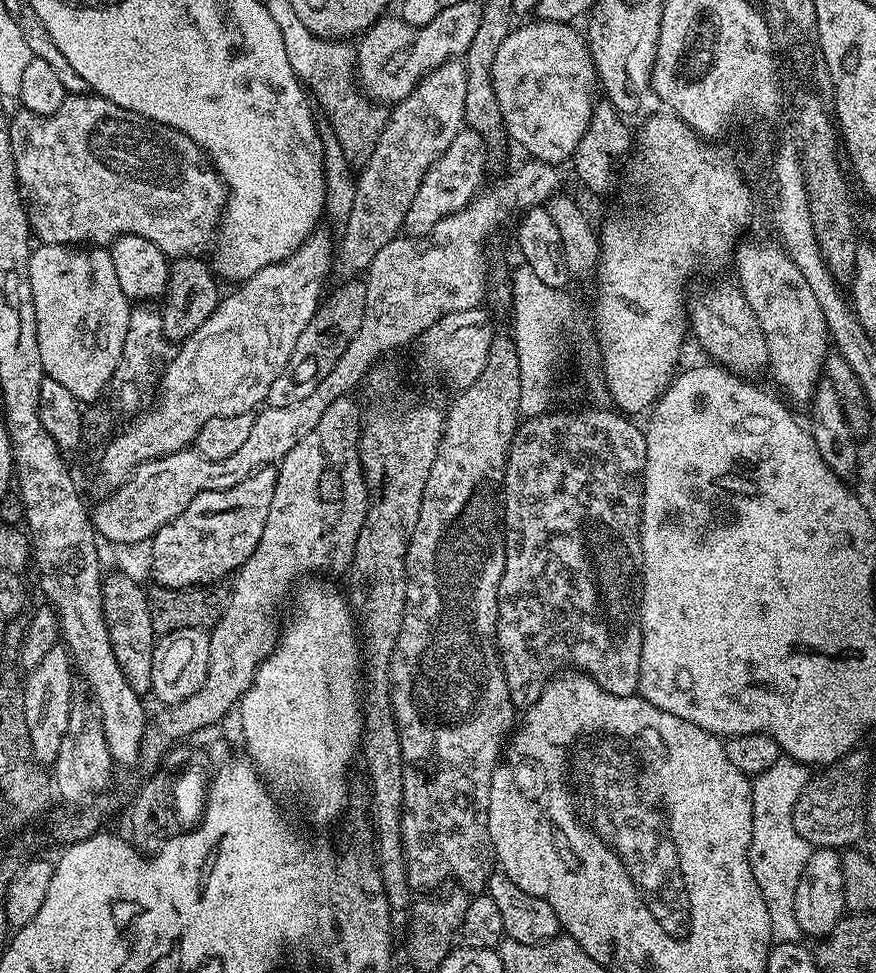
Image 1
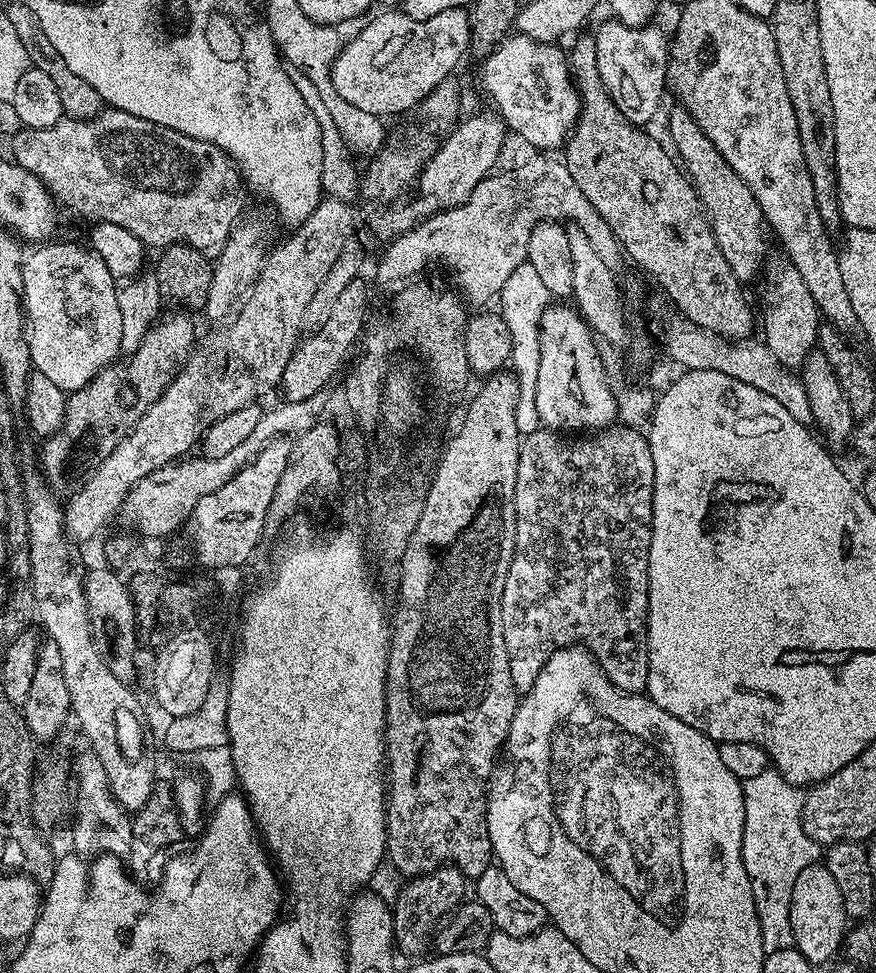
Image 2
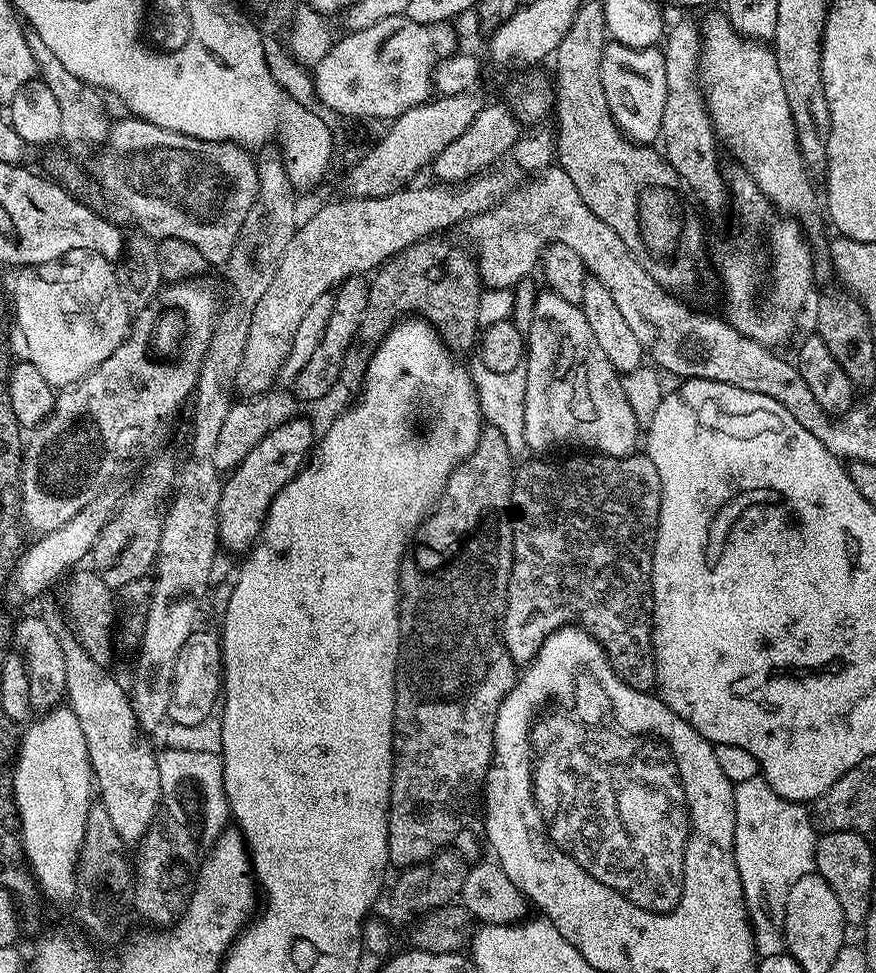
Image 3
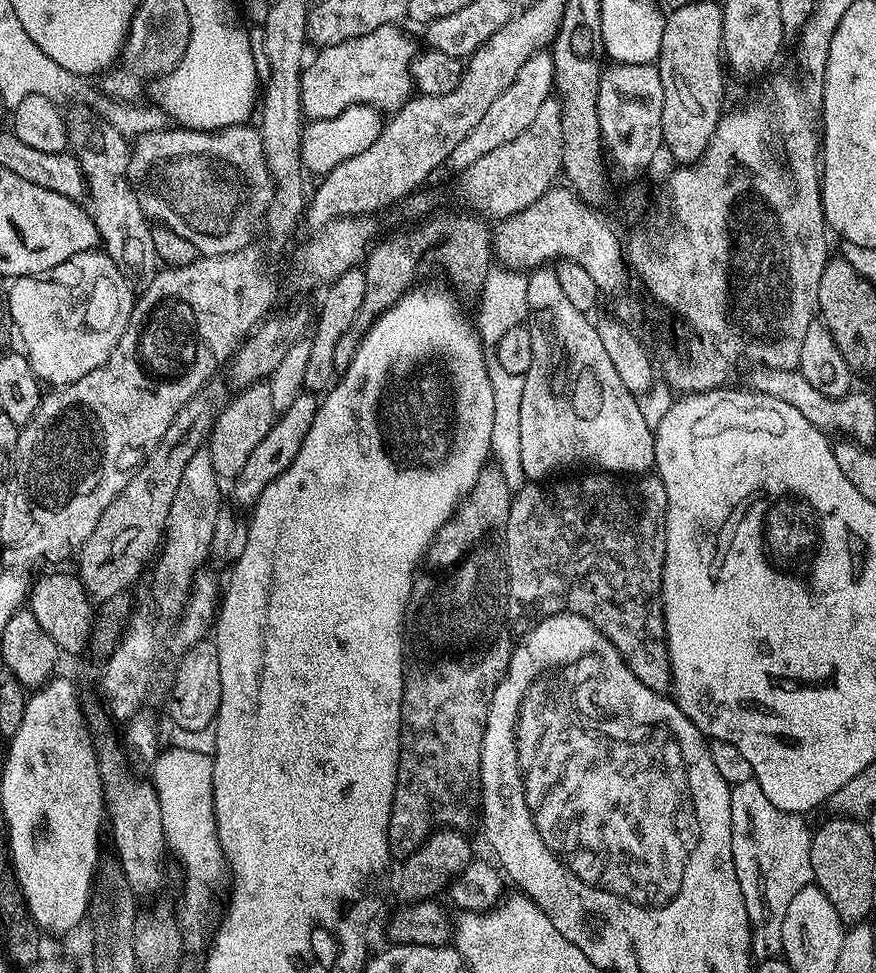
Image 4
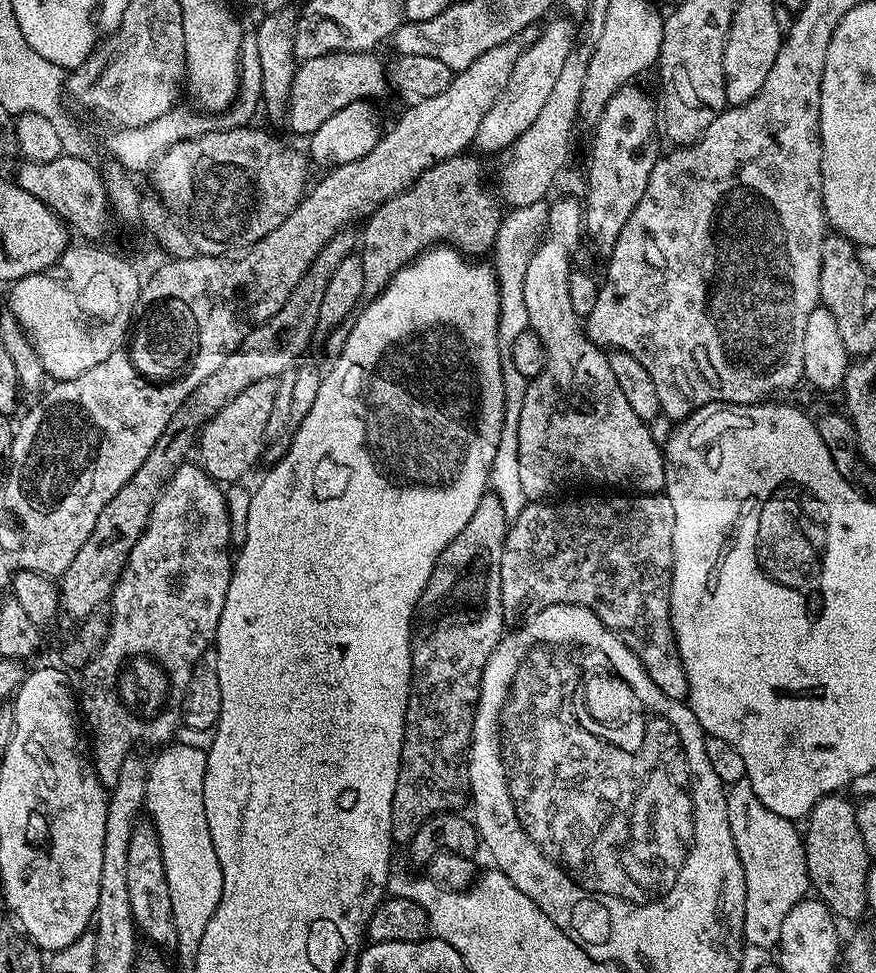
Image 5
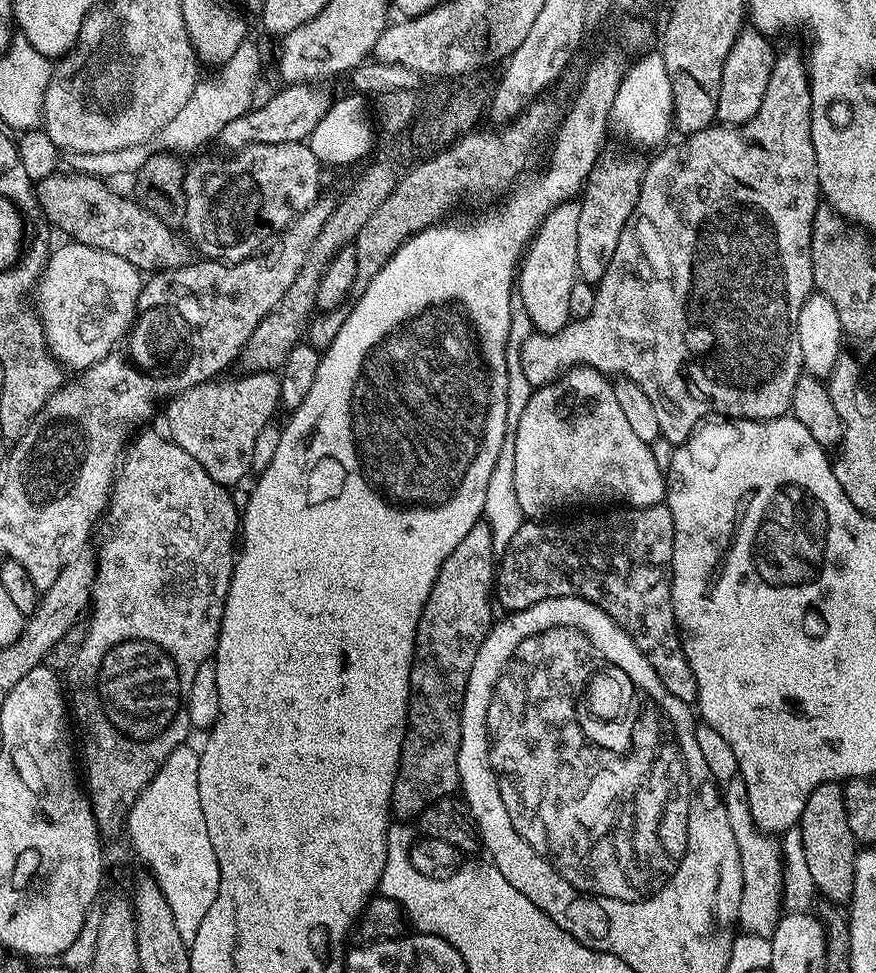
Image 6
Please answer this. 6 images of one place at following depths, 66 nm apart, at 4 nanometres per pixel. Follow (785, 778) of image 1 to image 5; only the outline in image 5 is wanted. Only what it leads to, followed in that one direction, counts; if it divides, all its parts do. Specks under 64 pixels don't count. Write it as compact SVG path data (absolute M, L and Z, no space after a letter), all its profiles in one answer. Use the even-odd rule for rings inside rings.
M747 778L727 785L726 814L746 878L744 943L749 949L775 949L782 938L786 914L810 892L801 829L793 821L766 810L766 806L758 802L758 794L754 794L754 786L750 786Z

